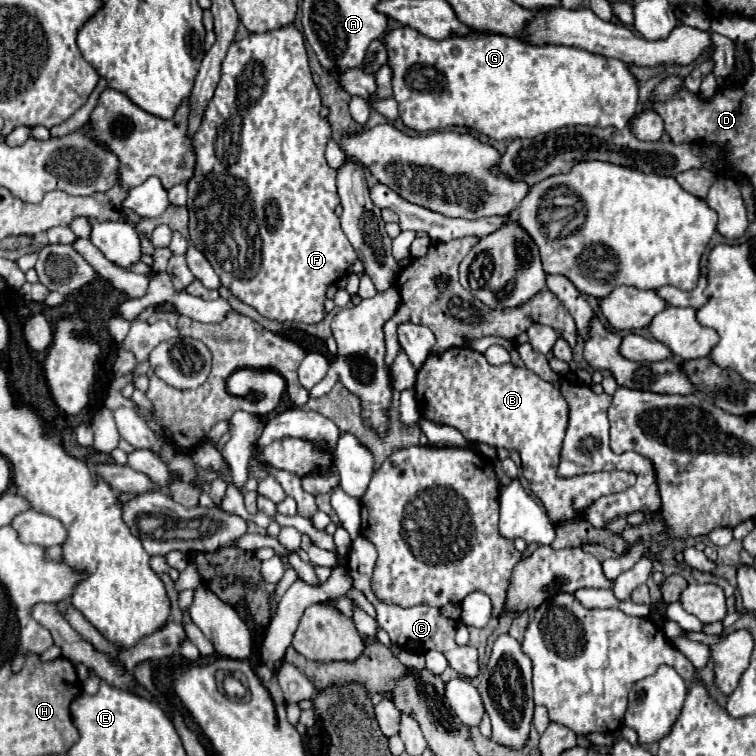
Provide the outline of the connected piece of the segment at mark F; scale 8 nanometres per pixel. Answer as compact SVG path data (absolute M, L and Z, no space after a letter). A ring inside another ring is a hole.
M292 24L292 26L264 32L264 34L250 34L248 38L230 44L228 54L222 62L222 76L216 86L216 92L204 110L198 132L194 134L194 150L198 156L198 164L192 180L188 182L188 204L186 204L190 212L190 240L196 248L200 248L200 252L212 264L222 286L226 286L244 304L258 310L264 318L278 320L278 322L302 322L302 324L322 322L326 316L324 302L326 302L328 286L348 276L352 272L350 270L352 264L358 260L358 254L348 242L348 238L344 236L340 228L340 218L334 212L336 206L340 204L340 196L336 192L336 170L332 170L324 158L326 144L332 138L332 128L330 128L330 122L320 116L320 108L322 108L322 100L308 68L304 38Z

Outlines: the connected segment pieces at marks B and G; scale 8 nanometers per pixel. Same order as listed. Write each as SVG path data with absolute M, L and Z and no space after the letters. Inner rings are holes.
M468 346L448 348L440 356L430 354L418 370L416 396L424 418L460 430L468 442L516 450L522 460L524 478L532 484L534 496L540 498L554 524L582 516L582 510L590 502L612 492L622 492L636 482L636 476L624 470L594 472L568 480L556 476L568 424L568 402L554 384L528 368L518 368L510 362L490 366L484 354Z
M404 26L384 36L388 50L388 66L392 68L394 100L400 108L402 122L416 130L444 130L462 126L476 130L494 140L536 138L564 126L616 126L624 128L638 108L638 86L628 66L614 58L604 58L580 48L568 46L532 46L502 34L468 32L468 36L448 36L448 40L432 40Z

